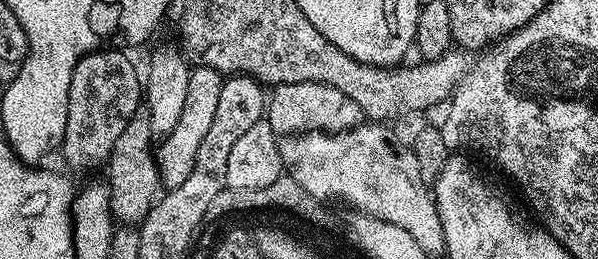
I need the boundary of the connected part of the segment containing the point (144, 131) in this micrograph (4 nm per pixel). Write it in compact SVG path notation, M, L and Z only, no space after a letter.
M140 109L136 116L129 120L124 132L116 139L106 164L109 186L109 205L115 222L121 226L139 226L148 211L157 201L161 186L157 156L154 152L154 132L147 110Z

